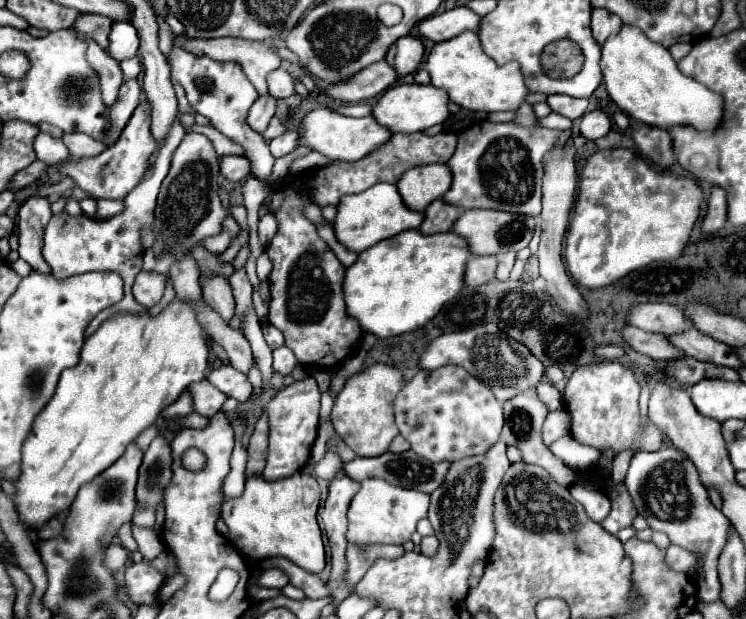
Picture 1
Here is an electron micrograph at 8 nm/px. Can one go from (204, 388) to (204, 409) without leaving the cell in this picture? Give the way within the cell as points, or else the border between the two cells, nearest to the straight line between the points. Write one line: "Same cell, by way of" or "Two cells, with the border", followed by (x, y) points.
Same cell, by way of (203, 399)

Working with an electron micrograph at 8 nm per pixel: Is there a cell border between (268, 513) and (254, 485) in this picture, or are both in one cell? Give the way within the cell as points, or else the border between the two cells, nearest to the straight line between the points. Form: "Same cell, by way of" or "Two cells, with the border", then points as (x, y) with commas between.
Same cell, by way of (262, 499)

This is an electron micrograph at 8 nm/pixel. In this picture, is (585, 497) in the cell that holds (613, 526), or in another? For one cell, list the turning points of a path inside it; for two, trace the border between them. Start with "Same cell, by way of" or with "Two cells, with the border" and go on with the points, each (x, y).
Two cells, with the border (600, 523), (609, 515), (609, 512), (611, 511), (611, 497), (606, 495), (606, 493), (601, 490)

